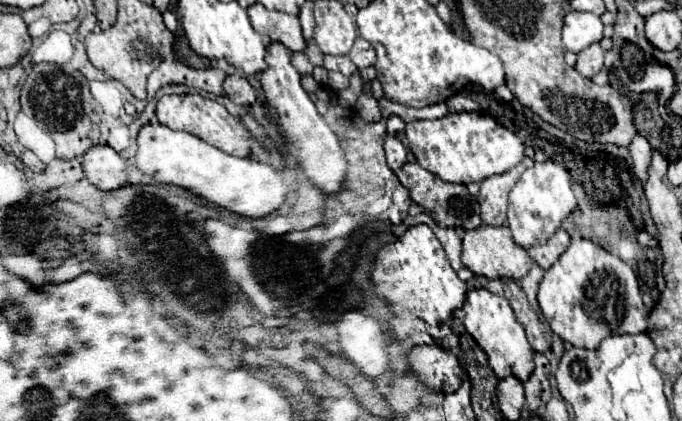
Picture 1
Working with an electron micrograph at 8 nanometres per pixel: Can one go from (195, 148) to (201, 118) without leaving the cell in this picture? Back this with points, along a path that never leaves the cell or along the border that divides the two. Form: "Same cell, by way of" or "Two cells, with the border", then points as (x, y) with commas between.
Two cells, with the border (160, 124), (166, 125), (166, 127), (170, 127), (173, 130), (186, 131), (186, 133), (196, 135), (202, 141), (221, 149), (224, 153), (234, 155)

